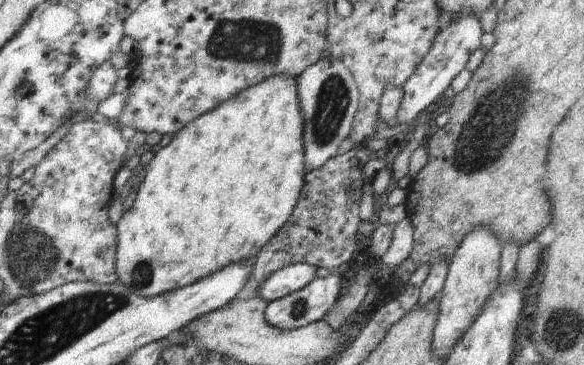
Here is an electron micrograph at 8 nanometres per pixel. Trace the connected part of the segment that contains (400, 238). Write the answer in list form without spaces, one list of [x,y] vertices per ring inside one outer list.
[[[407,215],[406,218],[394,226],[393,241],[387,253],[383,255],[380,264],[387,265],[390,269],[393,266],[403,263],[413,249],[414,233],[412,219]]]

